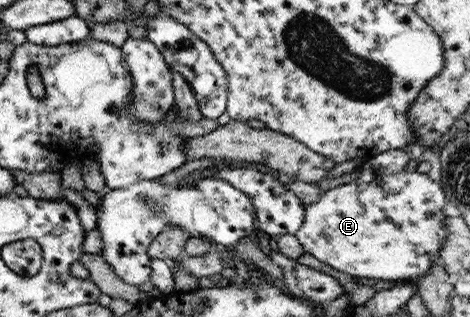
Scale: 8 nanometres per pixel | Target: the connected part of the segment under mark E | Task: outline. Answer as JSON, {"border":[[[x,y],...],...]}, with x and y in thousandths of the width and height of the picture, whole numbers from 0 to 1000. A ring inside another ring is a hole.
{"border":[[[855,467],[804,486],[772,511],[770,539],[755,571],[696,599],[672,640],[653,650],[651,697],[628,738],[647,792],[753,877],[885,893],[898,868],[911,868],[953,741],[947,707],[953,681],[940,662],[953,634],[943,587],[923,574],[911,549],[864,536],[877,492],[877,483]]]}

